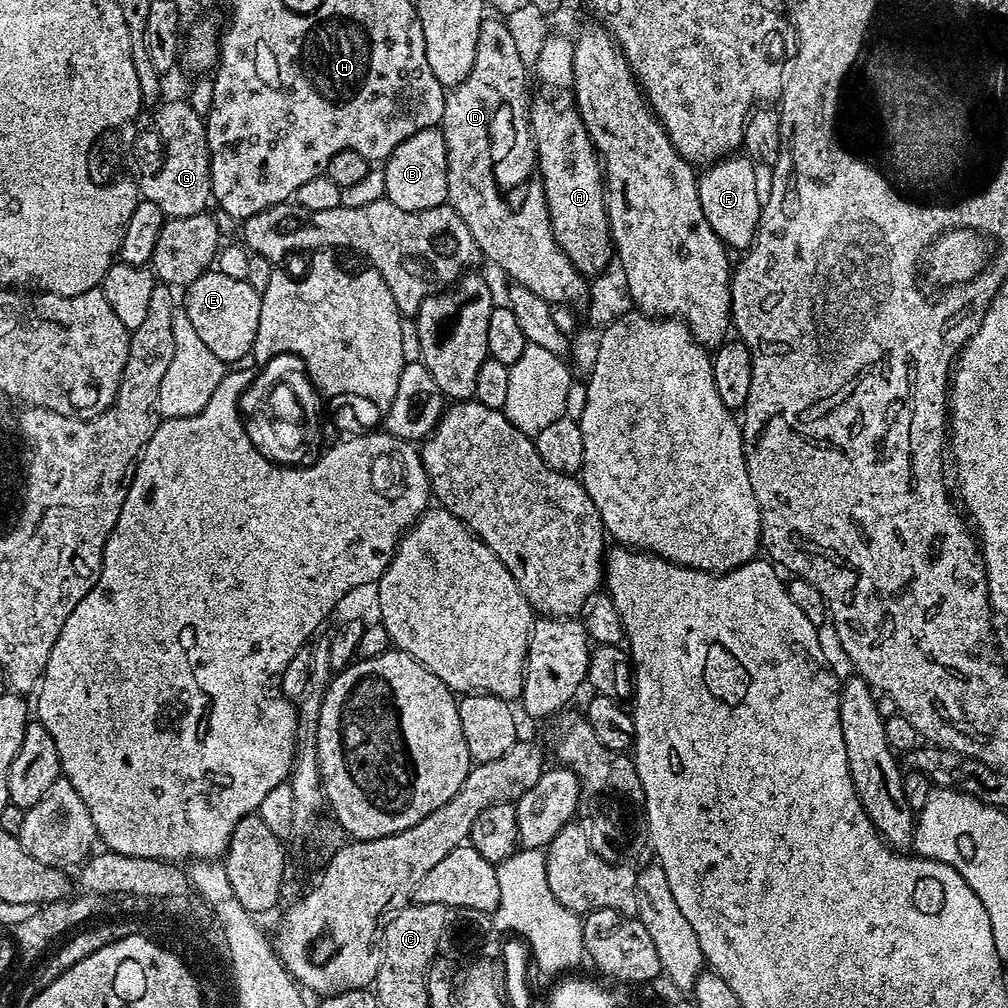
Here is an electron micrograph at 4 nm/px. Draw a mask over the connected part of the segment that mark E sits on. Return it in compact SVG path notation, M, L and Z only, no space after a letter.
M209 270L187 285L185 292L188 293L185 294L184 300L182 296L182 311L190 318L190 326L194 326L198 338L202 338L202 343L214 353L214 358L218 358L226 366L239 365L243 356L248 358L252 354L254 338L258 334L258 314L262 314L261 289L255 288L252 283L251 279L239 280L217 270Z

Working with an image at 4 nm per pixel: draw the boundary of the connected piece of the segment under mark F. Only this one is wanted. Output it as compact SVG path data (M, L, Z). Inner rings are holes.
M733 154L705 167L699 173L696 185L698 198L702 202L702 214L706 214L710 230L714 230L714 234L718 234L720 241L729 249L746 250L751 247L752 239L756 237L762 207L755 188L757 173L757 165L744 154Z

